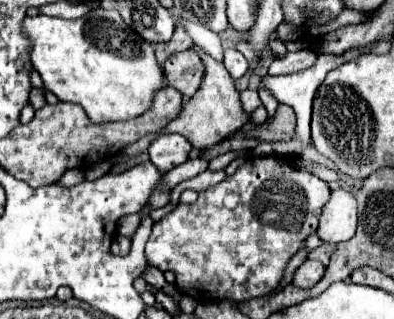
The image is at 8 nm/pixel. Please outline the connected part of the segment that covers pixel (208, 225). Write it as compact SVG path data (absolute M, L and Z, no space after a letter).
M250 157L238 171L214 187L200 193L192 205L178 205L152 227L146 243L146 259L160 271L172 271L178 279L178 289L198 303L212 301L248 301L262 297L280 287L284 271L292 255L304 239L316 231L322 205L330 197L330 187L320 177L298 169L284 157Z

